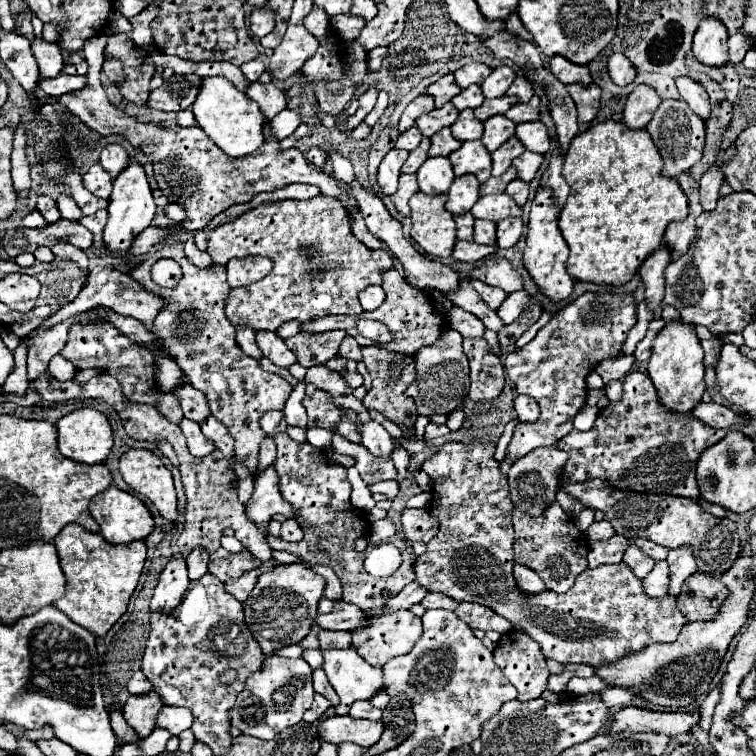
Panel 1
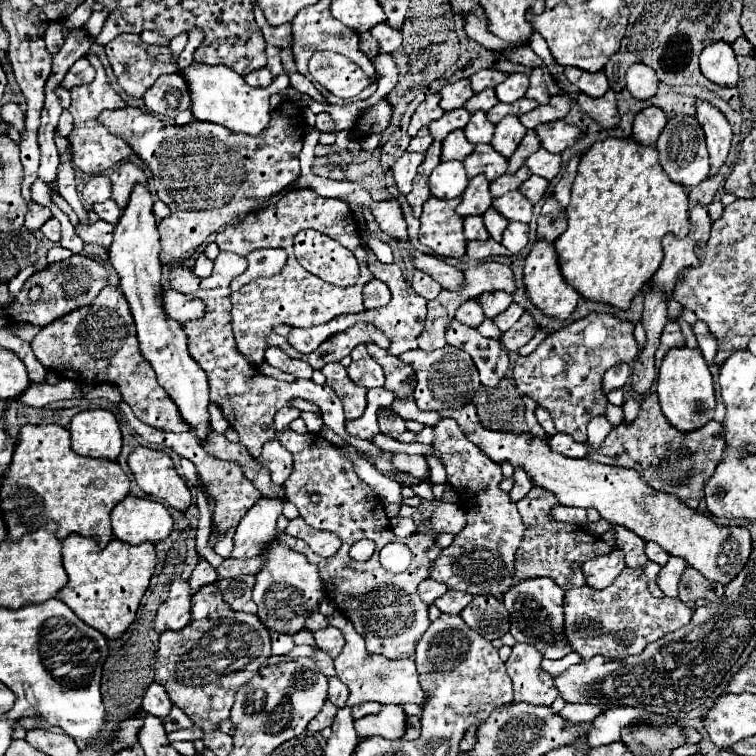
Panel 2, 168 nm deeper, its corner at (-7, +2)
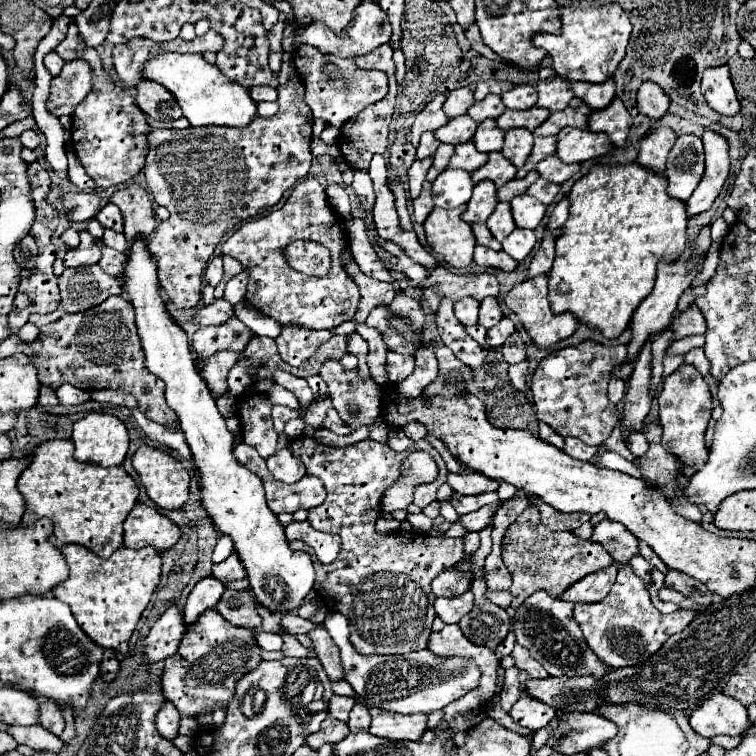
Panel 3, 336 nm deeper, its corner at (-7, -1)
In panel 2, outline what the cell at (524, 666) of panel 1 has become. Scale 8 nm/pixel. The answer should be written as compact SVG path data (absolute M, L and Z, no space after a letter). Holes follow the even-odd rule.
M515 644L507 660L507 674L513 680L513 702L535 706L551 706L559 696L553 686L553 676L541 670L541 652L531 644Z

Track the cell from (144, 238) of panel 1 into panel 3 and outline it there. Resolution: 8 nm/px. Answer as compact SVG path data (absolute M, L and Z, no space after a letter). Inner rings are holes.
M285 83L277 87L277 103L279 111L273 117L257 117L245 129L235 127L187 127L183 131L177 129L157 129L151 127L147 133L149 151L145 159L145 177L147 189L151 191L157 205L169 209L169 219L161 221L147 249L157 257L159 265L159 283L167 291L169 301L173 301L179 309L195 307L201 299L201 283L203 271L209 259L215 253L215 247L221 243L221 237L233 231L241 221L263 213L265 209L277 205L283 193L291 189L299 179L309 173L311 167L311 125L313 115L303 101L305 87L303 83Z

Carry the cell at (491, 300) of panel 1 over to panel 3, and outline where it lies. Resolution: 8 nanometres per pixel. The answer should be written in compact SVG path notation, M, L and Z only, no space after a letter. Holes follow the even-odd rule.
M487 297L481 301L481 311L479 311L479 325L491 329L495 327L499 321L503 319L503 311L501 311L501 303L495 297Z

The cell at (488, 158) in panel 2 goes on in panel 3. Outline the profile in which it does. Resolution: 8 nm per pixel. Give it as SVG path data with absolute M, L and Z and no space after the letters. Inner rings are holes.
M489 153L487 163L483 167L479 167L479 171L473 171L471 179L473 179L473 183L489 179L497 187L501 187L503 183L513 179L515 173L517 173L517 169L513 167L513 163L509 163L501 153Z

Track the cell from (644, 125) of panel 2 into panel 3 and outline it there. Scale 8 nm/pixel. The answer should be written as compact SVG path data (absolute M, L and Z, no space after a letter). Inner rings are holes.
M657 127L657 129L649 131L639 141L641 149L639 149L639 155L637 155L637 163L641 163L647 169L661 173L665 169L669 149L675 143L675 139L677 139L677 135L669 127Z

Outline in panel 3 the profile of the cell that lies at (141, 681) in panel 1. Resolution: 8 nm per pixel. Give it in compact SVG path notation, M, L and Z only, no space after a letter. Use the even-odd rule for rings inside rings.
M165 701L163 707L157 711L157 717L155 717L155 725L157 725L157 731L167 737L167 739L175 739L177 737L177 727L179 727L179 711L173 707L173 703Z

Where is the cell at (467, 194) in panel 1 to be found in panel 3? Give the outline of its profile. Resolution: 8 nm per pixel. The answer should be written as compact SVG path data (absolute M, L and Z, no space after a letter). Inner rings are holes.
M479 181L473 189L473 197L467 203L467 211L461 215L467 223L485 223L497 205L497 187L491 181Z

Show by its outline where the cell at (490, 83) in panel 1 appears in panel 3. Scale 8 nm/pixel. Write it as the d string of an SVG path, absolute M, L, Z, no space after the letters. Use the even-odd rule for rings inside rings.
M515 85L511 91L505 91L501 99L509 109L529 109L537 103L537 91L533 85Z

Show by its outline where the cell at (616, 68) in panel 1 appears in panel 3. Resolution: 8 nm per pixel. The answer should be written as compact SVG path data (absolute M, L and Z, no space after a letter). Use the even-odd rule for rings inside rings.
M641 83L639 91L637 91L637 109L651 117L651 119L659 119L661 115L667 113L669 109L669 97L663 93L663 89L657 83Z

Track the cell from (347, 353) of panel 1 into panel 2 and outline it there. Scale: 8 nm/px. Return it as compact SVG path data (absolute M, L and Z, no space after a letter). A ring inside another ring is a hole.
M359 344L353 352L351 352L353 364L347 368L349 378L365 388L379 388L385 384L385 374L381 370L381 366L367 354L365 344Z

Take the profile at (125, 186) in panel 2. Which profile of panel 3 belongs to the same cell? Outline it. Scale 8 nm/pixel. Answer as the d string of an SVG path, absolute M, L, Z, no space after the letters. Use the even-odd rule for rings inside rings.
M127 183L117 189L111 201L121 209L125 237L131 243L135 235L151 235L155 229L155 213L151 207L151 195L139 183Z

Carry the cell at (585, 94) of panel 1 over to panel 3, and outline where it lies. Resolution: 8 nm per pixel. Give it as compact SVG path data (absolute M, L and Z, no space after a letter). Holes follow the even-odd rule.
M615 97L603 111L591 111L587 127L589 131L603 131L617 147L623 147L631 127L631 115L627 113L621 99Z

